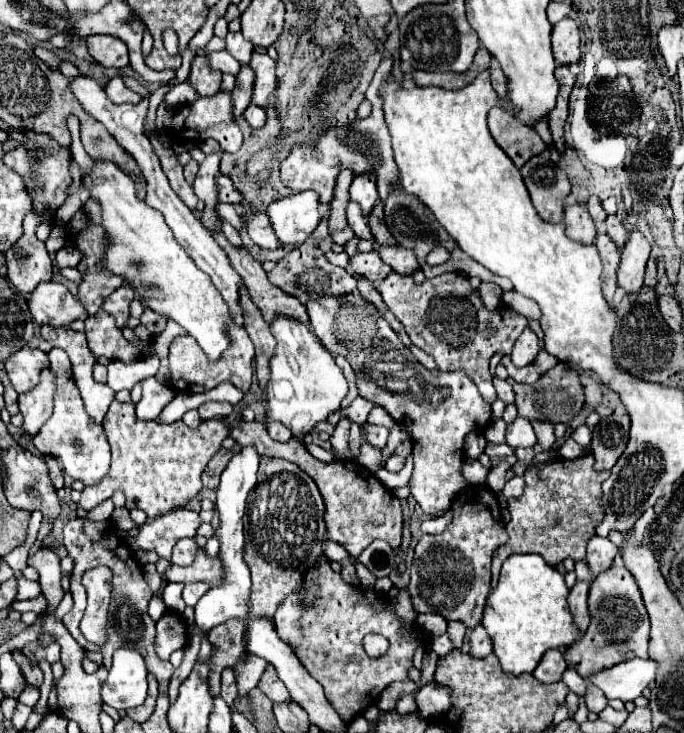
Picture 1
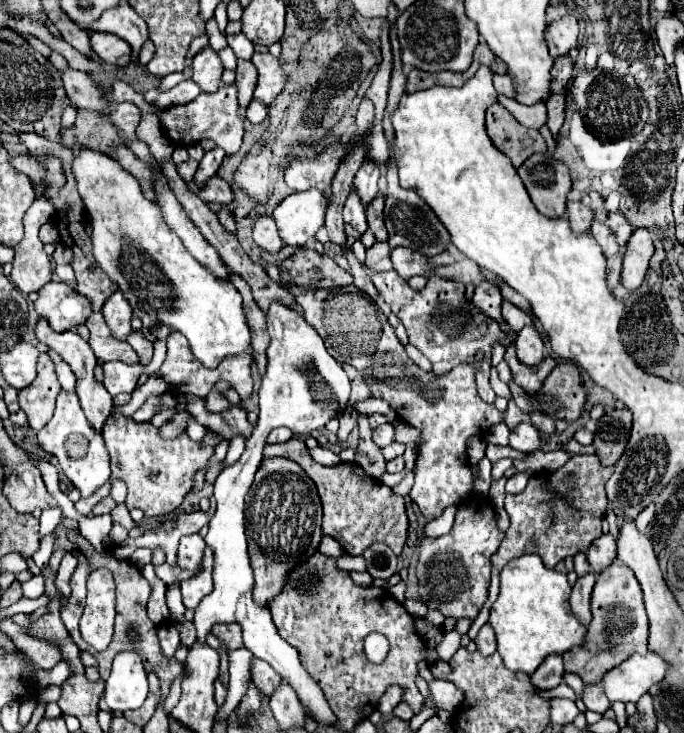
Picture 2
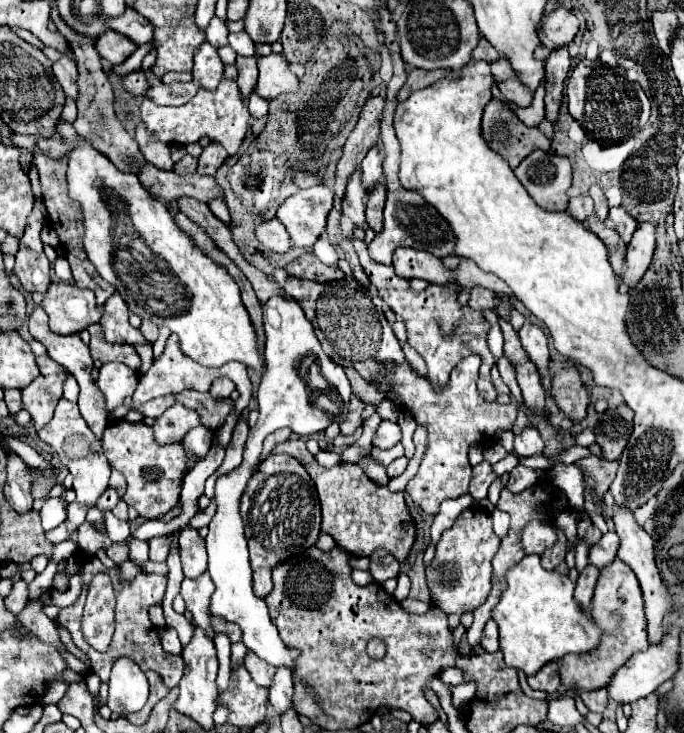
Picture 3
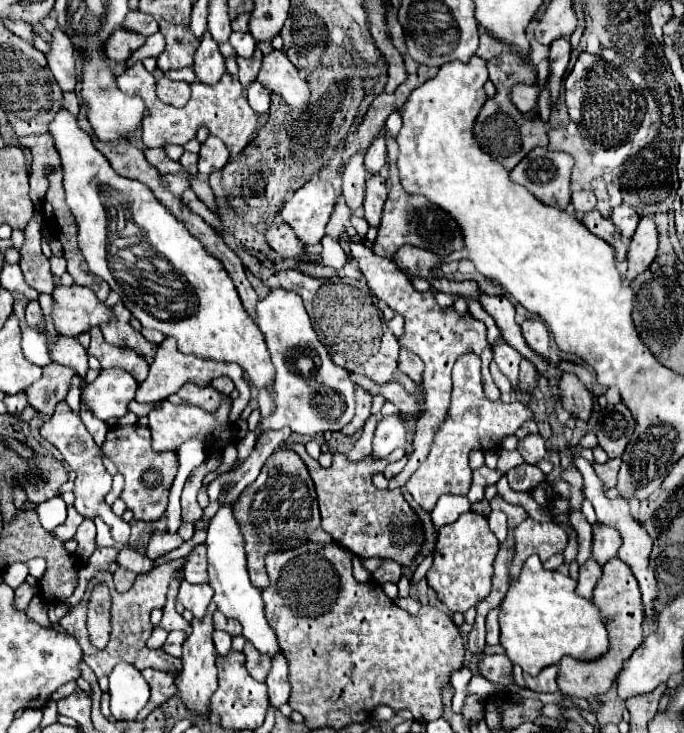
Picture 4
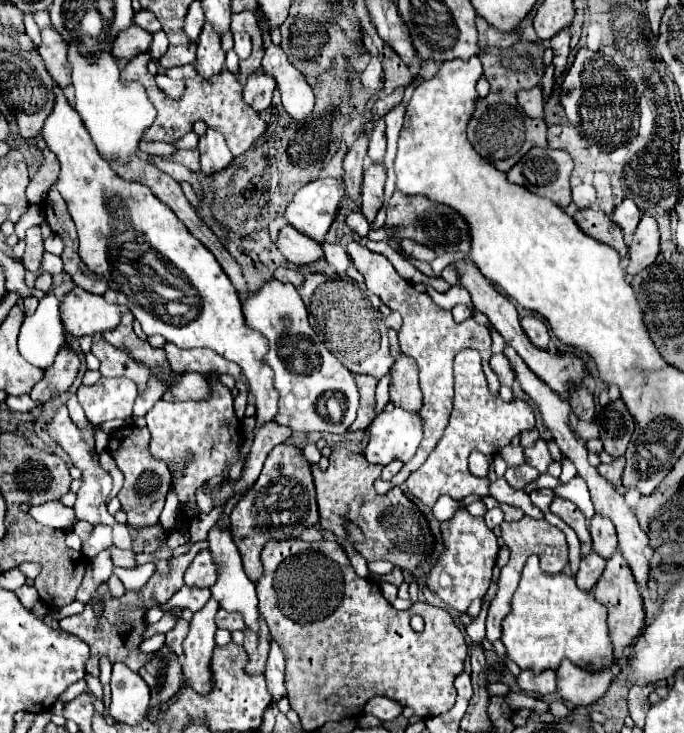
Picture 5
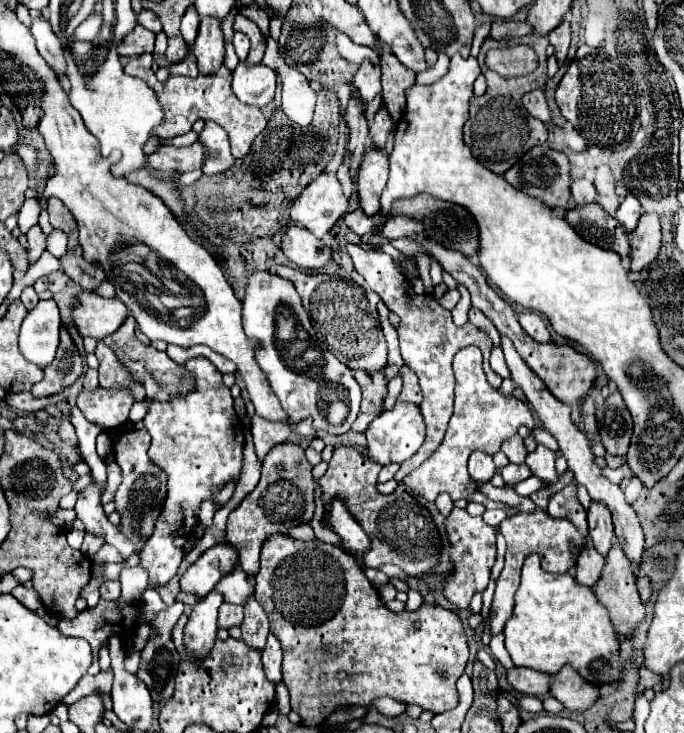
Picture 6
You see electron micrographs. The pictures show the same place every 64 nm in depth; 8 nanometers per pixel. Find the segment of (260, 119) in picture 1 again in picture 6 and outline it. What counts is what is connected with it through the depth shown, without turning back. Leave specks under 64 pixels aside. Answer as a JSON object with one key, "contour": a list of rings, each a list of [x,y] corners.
{"contour":[[[240,62],[232,74],[234,74],[232,90],[240,98],[240,102],[262,108],[274,98],[276,74],[270,66],[264,64],[248,66],[246,62]]]}

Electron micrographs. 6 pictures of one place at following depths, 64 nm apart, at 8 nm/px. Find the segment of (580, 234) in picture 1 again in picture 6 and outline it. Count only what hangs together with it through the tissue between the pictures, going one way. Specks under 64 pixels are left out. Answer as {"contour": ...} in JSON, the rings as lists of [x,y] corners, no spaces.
{"contour":[[[574,178],[572,180],[572,198],[574,198],[574,202],[578,206],[594,202],[596,200],[596,188],[594,188],[594,184],[588,182],[588,180],[584,180],[584,178]]]}

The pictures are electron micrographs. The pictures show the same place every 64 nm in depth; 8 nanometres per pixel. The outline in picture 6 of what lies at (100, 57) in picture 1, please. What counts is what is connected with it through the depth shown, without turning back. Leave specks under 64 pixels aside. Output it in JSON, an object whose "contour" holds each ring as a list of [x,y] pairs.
{"contour":[[[136,24],[132,34],[128,38],[124,38],[124,44],[120,46],[120,56],[130,58],[130,56],[140,56],[144,52],[152,52],[154,50],[154,38],[156,36],[150,30]]]}

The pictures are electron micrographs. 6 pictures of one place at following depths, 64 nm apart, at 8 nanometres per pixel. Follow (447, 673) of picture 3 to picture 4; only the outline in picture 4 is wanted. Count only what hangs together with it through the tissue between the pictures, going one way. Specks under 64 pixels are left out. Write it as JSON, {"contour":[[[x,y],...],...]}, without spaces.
{"contour":[[[462,668],[458,672],[452,674],[452,686],[454,686],[454,700],[452,700],[452,712],[462,714],[464,708],[464,700],[468,696],[468,682],[472,678],[472,672],[468,668]]]}

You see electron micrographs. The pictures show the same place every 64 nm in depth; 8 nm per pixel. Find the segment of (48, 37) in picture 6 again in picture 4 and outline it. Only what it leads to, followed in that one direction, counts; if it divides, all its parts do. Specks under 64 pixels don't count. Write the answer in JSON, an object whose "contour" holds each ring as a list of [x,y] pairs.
{"contour":[[[56,28],[50,34],[50,52],[46,54],[48,66],[58,82],[58,86],[62,88],[62,92],[72,92],[74,90],[74,48],[70,38]]]}

